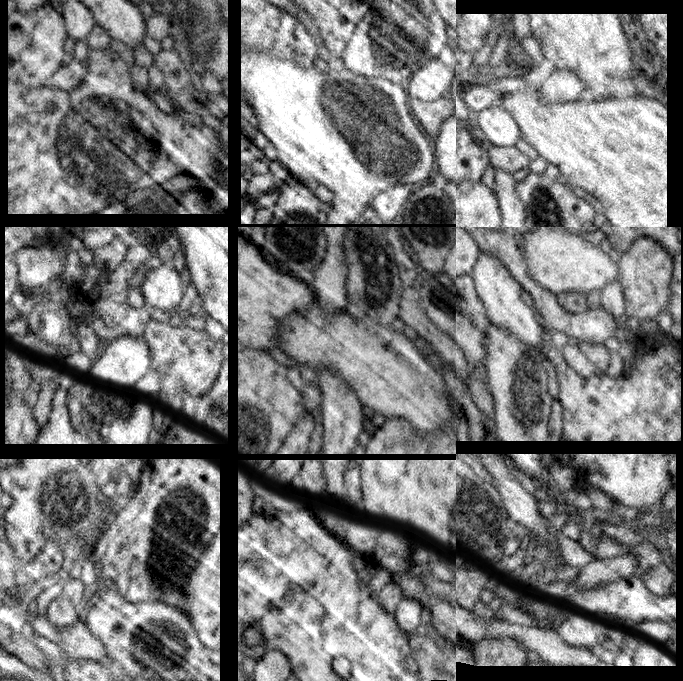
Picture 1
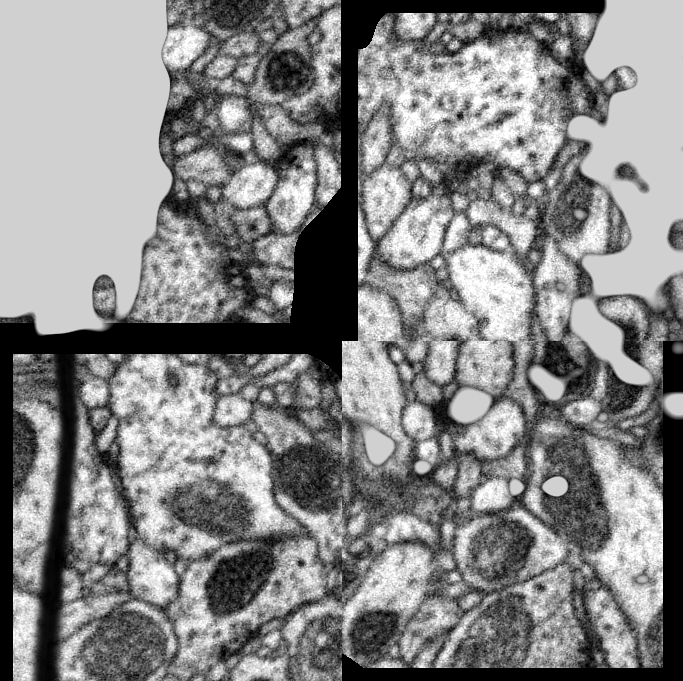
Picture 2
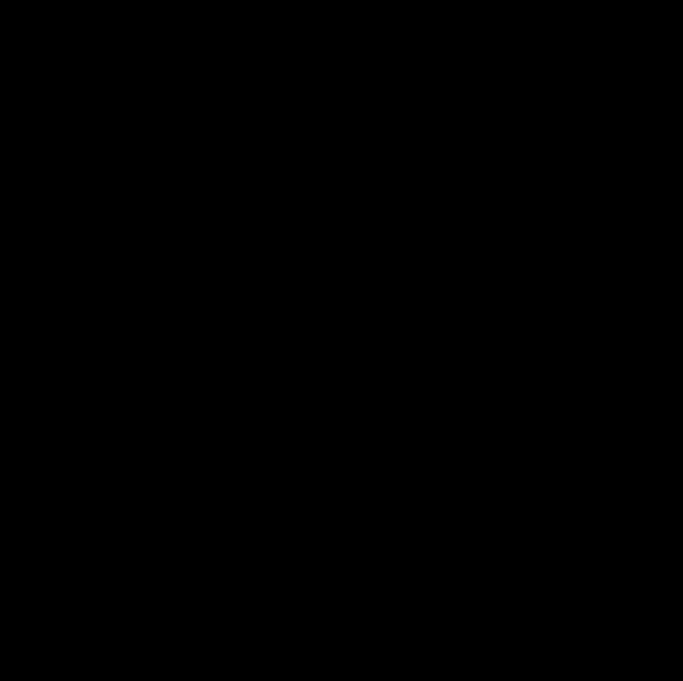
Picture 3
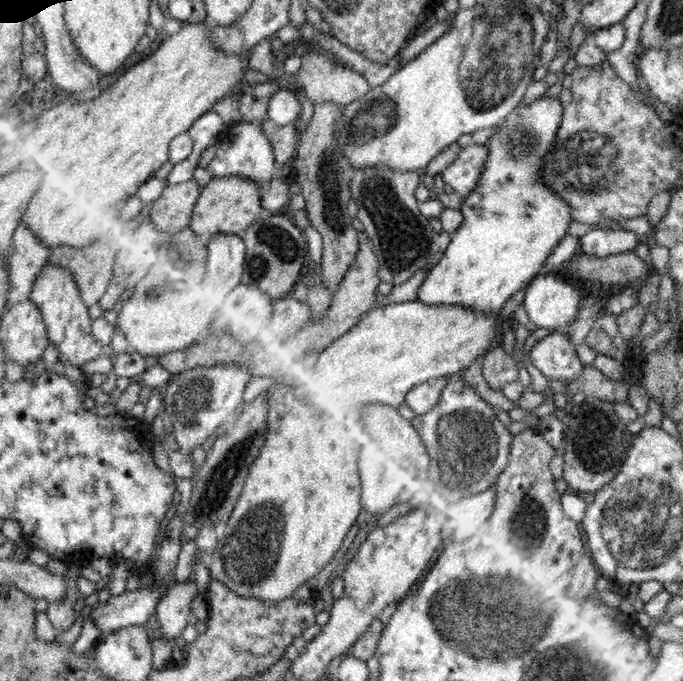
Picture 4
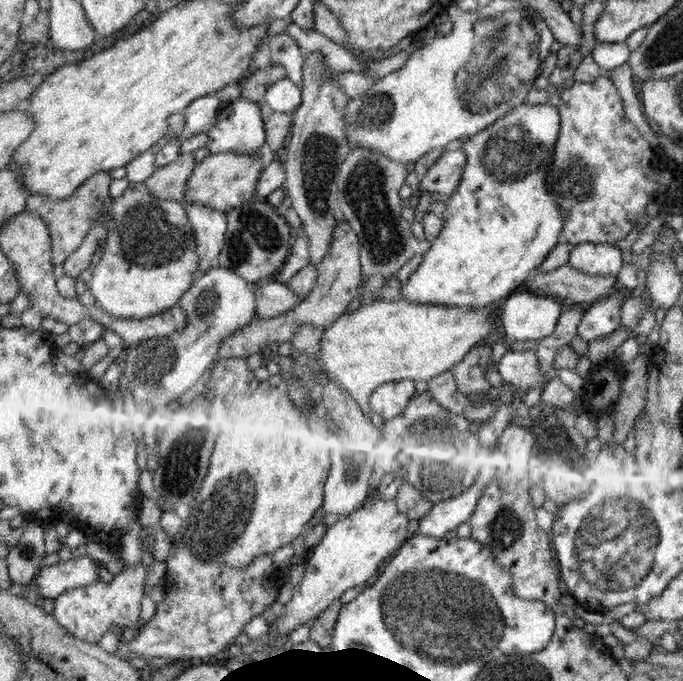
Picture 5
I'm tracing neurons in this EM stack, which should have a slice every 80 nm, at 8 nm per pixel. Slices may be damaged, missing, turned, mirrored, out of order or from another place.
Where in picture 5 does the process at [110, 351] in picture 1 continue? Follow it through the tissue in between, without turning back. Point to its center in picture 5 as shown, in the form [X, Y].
[521, 369]

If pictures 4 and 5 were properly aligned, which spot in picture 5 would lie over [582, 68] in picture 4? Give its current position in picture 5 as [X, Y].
[580, 85]

